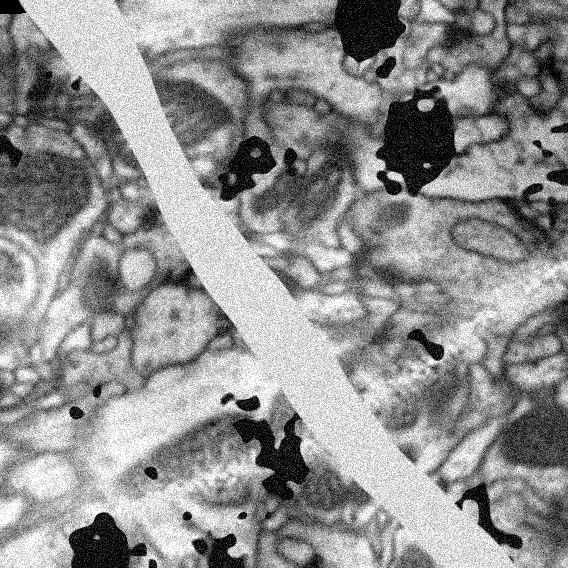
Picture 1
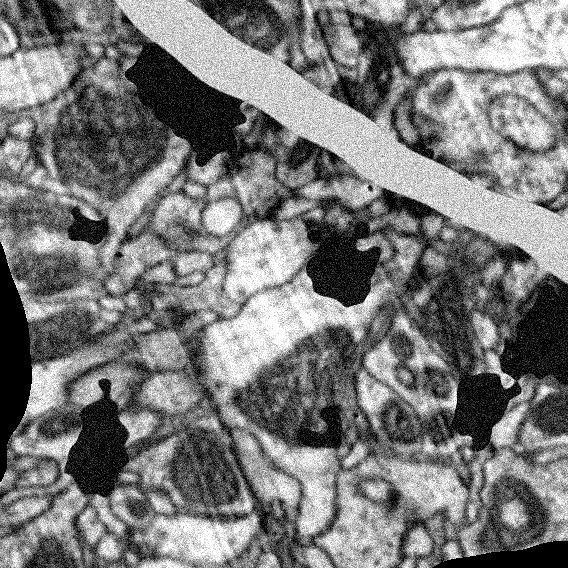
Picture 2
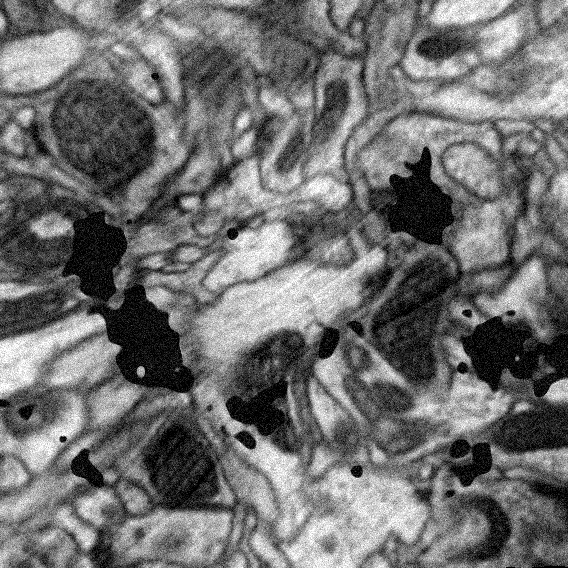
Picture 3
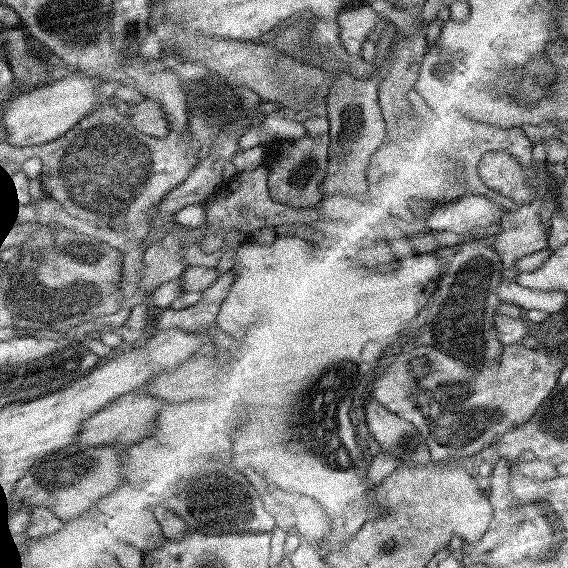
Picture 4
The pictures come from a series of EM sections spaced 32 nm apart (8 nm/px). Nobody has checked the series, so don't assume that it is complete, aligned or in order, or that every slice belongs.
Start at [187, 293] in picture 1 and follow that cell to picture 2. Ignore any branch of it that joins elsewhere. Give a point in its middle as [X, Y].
[267, 255]

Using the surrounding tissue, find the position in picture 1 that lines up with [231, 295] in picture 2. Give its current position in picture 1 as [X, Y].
[138, 366]

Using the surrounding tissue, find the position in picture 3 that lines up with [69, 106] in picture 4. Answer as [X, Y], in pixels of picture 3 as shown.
[62, 55]

